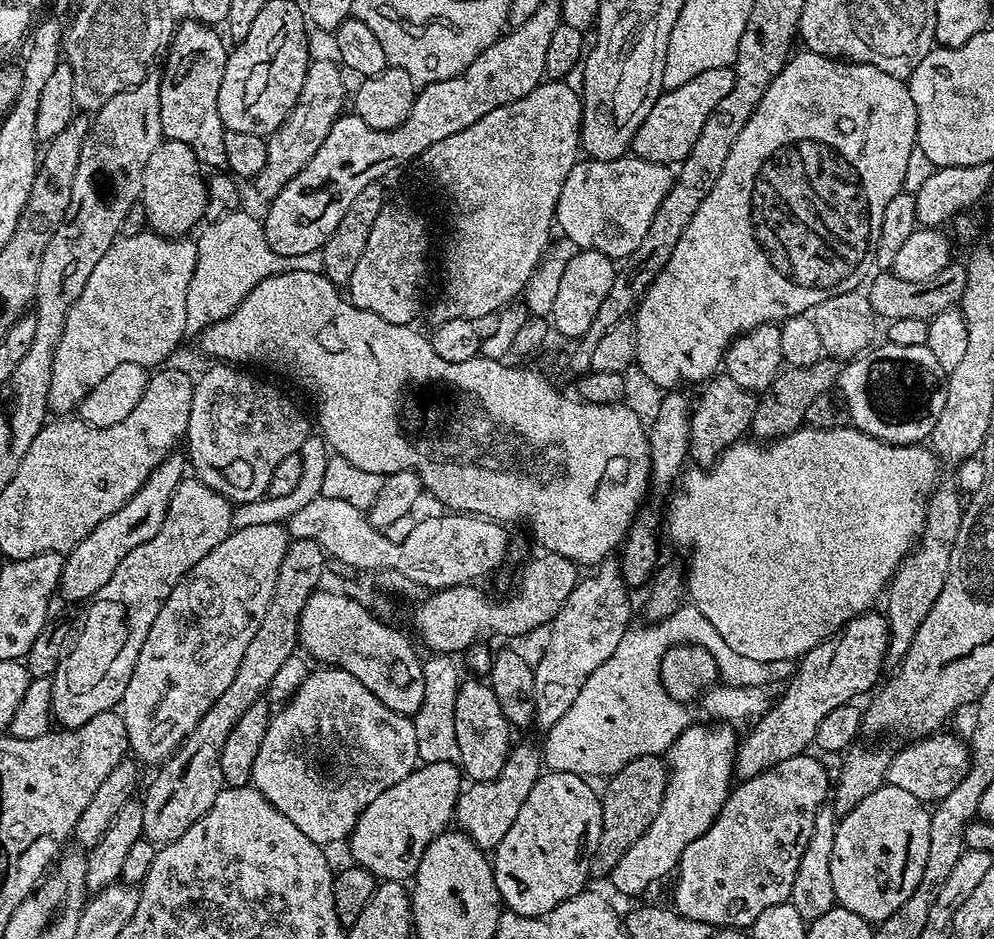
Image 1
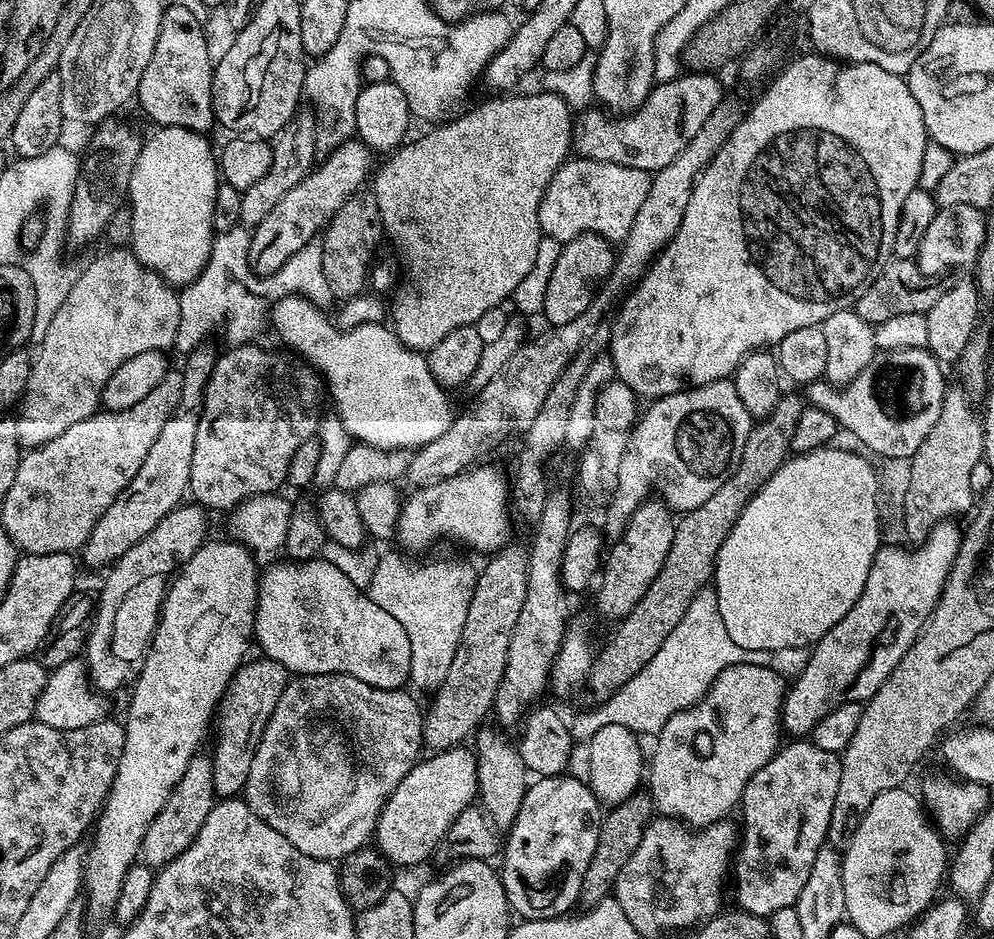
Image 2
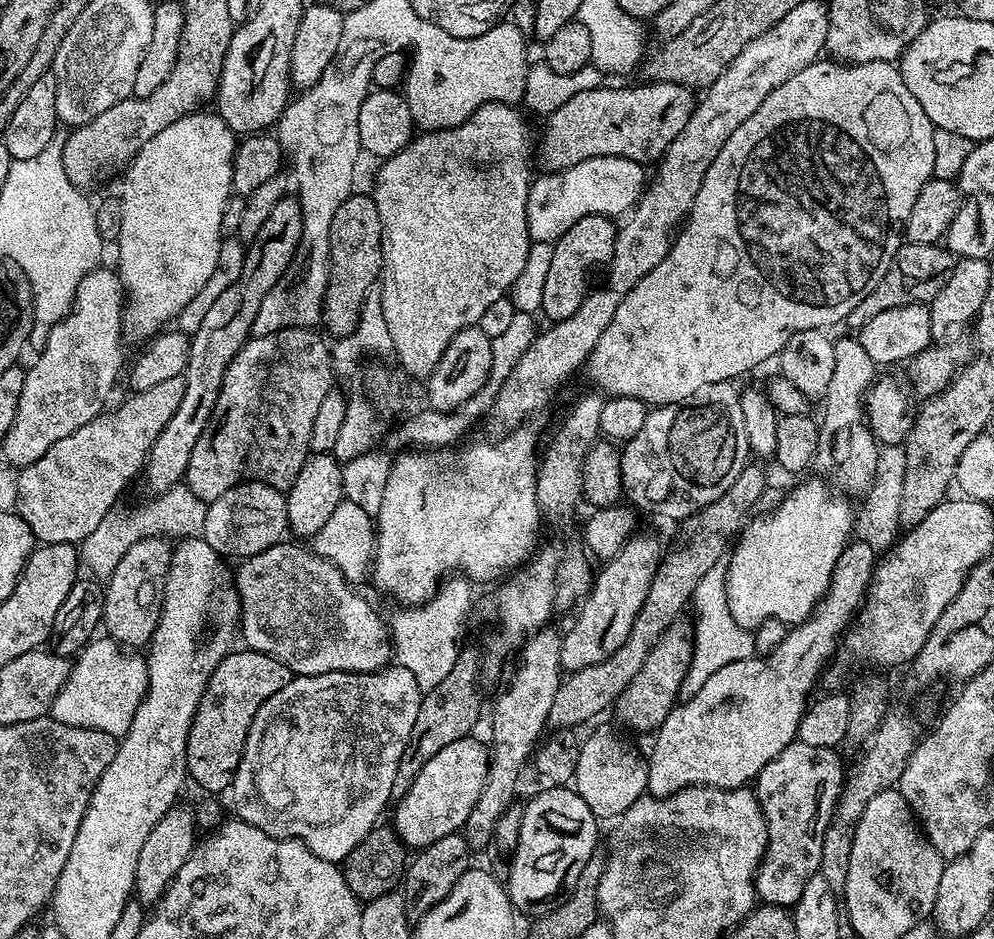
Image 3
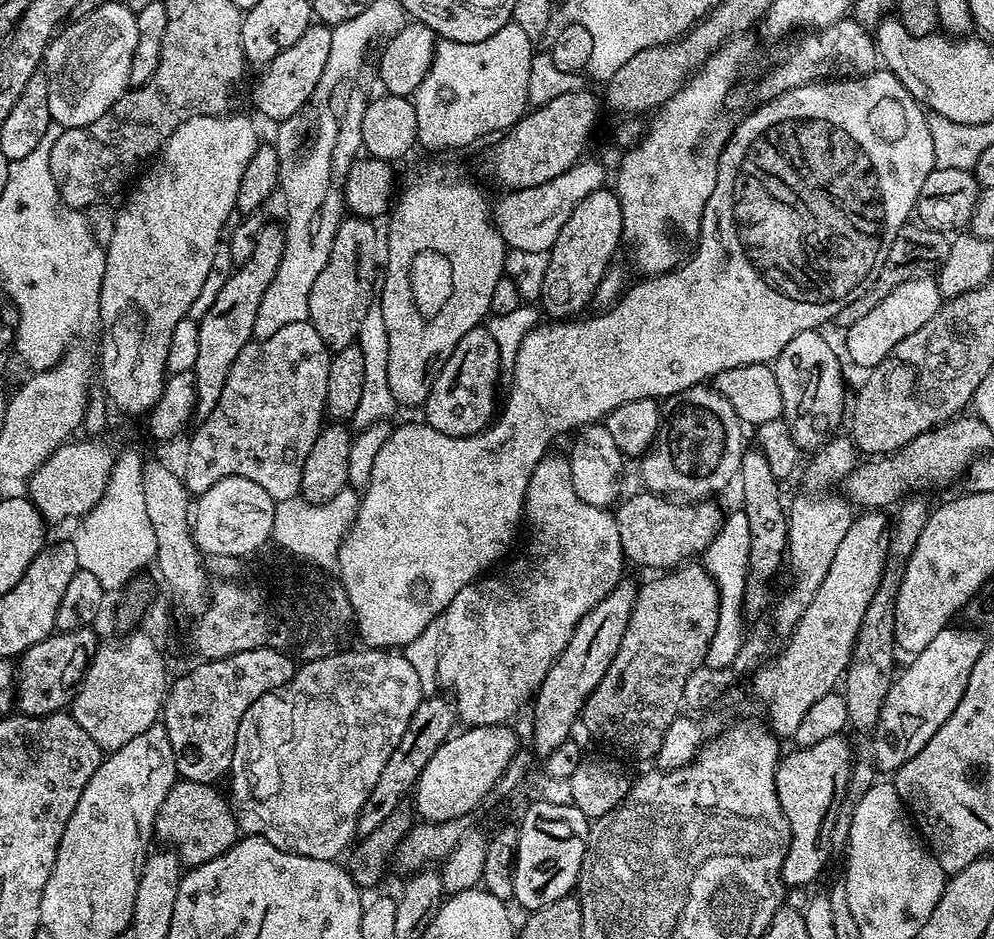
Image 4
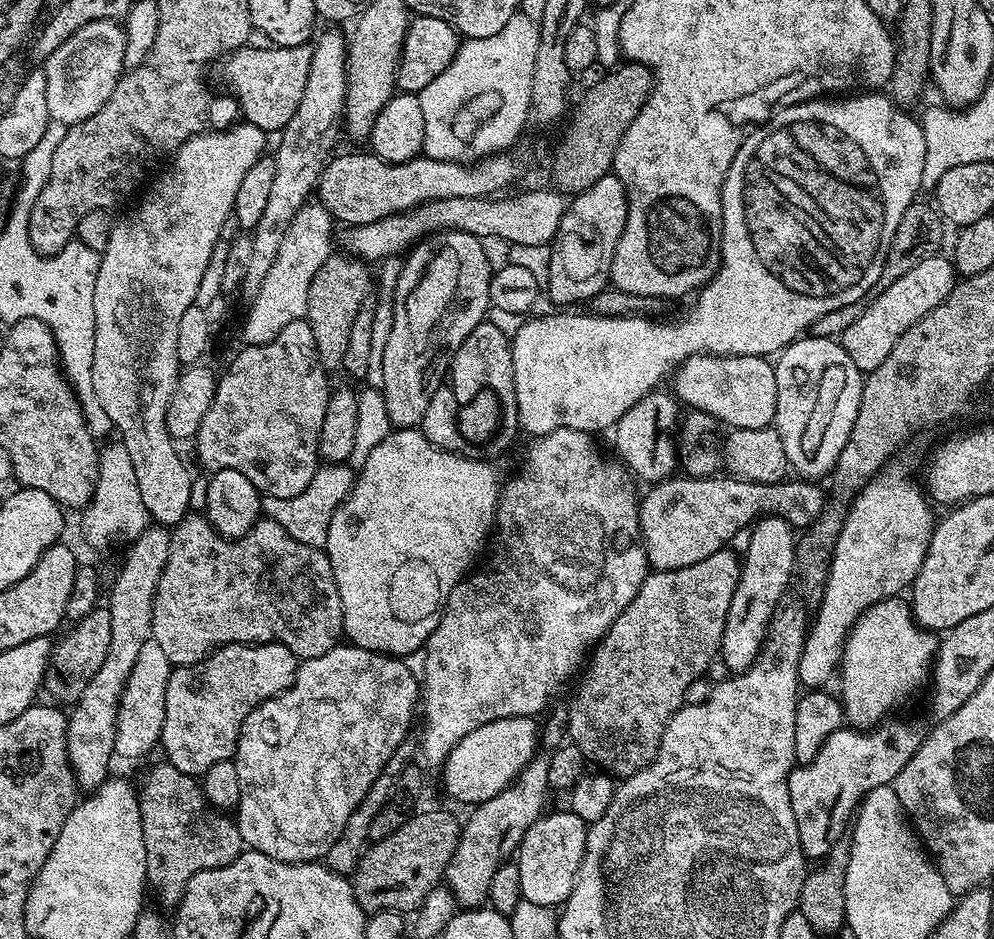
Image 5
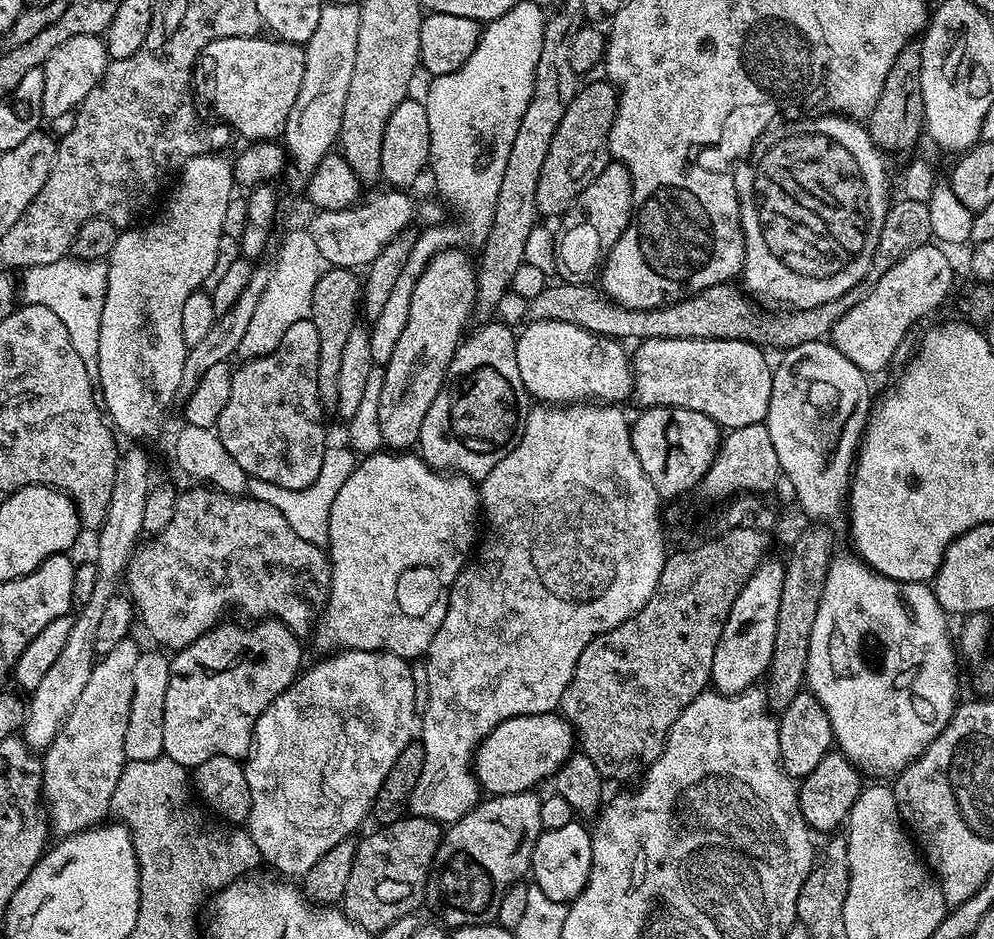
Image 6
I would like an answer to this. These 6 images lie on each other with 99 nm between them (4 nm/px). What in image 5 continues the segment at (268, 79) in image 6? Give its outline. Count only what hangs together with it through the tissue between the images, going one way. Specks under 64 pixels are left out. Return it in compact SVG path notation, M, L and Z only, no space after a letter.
M312 44L289 48L252 47L238 48L223 61L224 76L232 87L229 88L231 95L240 104L243 119L258 126L265 134L276 134L288 125L290 118L294 118L294 110L298 110L298 102L302 102L306 78L310 78Z

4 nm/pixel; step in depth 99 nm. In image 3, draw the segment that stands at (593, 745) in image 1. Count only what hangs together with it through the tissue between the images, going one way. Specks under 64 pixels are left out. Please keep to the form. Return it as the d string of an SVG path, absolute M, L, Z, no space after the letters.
M716 563L702 574L702 582L698 582L696 593L692 595L691 607L696 607L696 628L692 632L692 661L688 667L686 678L680 687L680 696L687 698L696 696L702 686L710 679L710 674L722 670L730 662L749 660L757 651L756 640L751 631L745 630L734 622L726 602L726 574L727 567L723 563Z

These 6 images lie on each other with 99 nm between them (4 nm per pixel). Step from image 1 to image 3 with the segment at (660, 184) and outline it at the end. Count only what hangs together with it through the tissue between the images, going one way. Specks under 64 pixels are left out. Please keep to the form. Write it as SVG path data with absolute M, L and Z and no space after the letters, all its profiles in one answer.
M599 156L586 158L557 172L544 172L532 181L526 198L528 235L538 243L560 240L578 218L586 216L623 217L632 211L646 187L645 165L630 158Z

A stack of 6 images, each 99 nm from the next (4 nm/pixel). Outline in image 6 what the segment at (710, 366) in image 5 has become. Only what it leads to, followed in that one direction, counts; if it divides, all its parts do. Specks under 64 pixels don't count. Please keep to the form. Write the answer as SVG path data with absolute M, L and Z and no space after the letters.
M650 338L641 340L635 345L636 356L631 357L632 365L632 396L644 408L685 408L686 410L698 410L698 414L706 414L721 429L731 430L750 426L751 424L763 424L767 421L770 410L770 390L772 389L773 365L768 365L768 360L764 357L765 349L758 344L752 344L748 340L703 340L702 338Z

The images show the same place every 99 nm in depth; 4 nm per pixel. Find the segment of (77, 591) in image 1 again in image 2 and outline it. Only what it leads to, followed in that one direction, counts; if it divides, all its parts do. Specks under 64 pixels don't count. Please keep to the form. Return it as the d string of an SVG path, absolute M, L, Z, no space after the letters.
M201 346L187 353L188 360L182 365L182 398L170 414L166 426L162 426L162 434L150 446L150 454L146 454L146 462L142 462L142 470L130 478L126 490L110 502L106 514L98 518L90 538L84 543L82 555L92 568L104 568L116 563L130 546L142 542L166 514L180 507L188 492L190 478L190 462L194 458L194 438L198 438L198 422L204 409L206 386L210 382L210 374L216 365L217 353L211 352L208 346Z

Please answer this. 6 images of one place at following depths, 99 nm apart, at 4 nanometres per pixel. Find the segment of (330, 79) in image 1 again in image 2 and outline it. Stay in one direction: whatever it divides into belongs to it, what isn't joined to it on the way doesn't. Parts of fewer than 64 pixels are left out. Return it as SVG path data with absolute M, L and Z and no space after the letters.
M296 111L290 118L290 122L286 122L283 130L276 133L271 141L270 170L266 170L263 178L254 182L254 186L250 186L250 190L240 194L242 198L241 225L255 226L260 224L262 218L266 218L266 214L270 214L270 210L274 210L274 206L278 206L278 202L282 202L282 198L286 198L286 194L290 190L294 190L294 186L298 186L298 182L307 178L308 173L312 171L317 163L316 129L318 121L315 111L304 111Z

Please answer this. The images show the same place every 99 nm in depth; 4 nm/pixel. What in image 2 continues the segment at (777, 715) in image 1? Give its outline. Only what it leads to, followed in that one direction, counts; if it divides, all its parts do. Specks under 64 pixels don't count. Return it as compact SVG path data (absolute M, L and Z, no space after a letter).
M941 520L913 547L916 548L913 552L908 548L888 548L888 546L882 546L876 551L858 602L854 602L854 606L848 611L846 618L842 618L842 622L835 624L824 637L816 641L809 651L813 652L809 654L800 677L793 684L791 681L790 687L784 693L784 702L780 706L780 722L783 731L787 735L789 732L789 737L807 737L817 721L830 710L843 704L867 702L878 690L878 686L886 682L890 670L894 670L902 654L910 650L914 638L920 632L920 627L926 622L942 594L948 571L952 569L952 560L960 548L962 539L961 529L956 529L954 525L952 520Z

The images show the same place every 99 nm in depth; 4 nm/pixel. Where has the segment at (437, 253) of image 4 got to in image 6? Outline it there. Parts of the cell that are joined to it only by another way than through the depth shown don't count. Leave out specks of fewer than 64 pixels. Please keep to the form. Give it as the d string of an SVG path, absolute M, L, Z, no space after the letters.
M448 248L439 252L422 270L410 298L406 327L394 346L394 354L383 365L385 381L379 399L379 427L389 449L408 450L419 441L422 418L430 402L438 398L440 387L448 379L448 367L465 335L464 327L476 303L476 269L467 251Z

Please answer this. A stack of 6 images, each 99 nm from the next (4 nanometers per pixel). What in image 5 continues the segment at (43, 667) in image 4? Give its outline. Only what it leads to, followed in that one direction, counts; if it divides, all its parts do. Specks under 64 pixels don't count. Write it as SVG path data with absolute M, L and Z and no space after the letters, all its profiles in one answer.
M97 606L93 612L86 614L71 625L72 636L64 636L55 641L52 649L52 663L48 665L48 675L42 685L45 693L53 696L60 706L75 705L76 700L86 690L90 678L98 674L106 653L110 651L110 610L106 606Z

